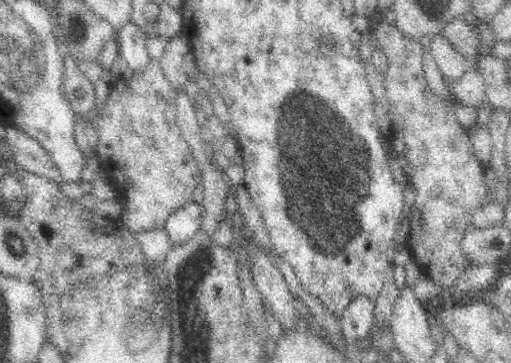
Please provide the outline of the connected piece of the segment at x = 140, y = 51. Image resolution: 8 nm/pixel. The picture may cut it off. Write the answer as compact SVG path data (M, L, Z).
M126 23L117 31L118 53L124 58L132 75L142 75L150 63L151 56L146 49L147 40L134 23Z

